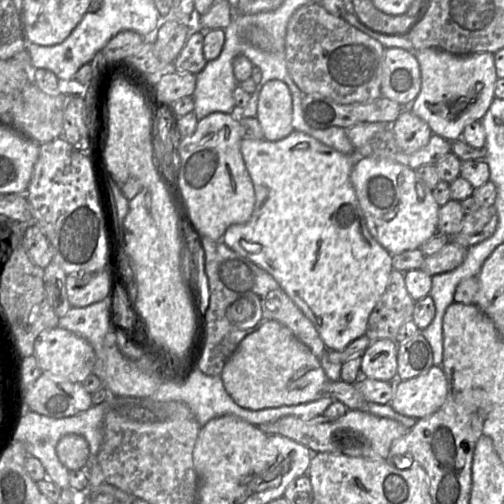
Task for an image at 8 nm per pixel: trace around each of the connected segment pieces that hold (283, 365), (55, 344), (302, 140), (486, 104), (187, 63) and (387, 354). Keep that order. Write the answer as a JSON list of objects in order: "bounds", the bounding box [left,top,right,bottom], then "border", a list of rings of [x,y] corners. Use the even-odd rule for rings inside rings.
[{"bounds":[220,320,330,410],"border":[[[275,320],[264,322],[240,342],[220,377],[234,402],[249,410],[317,400],[323,397],[324,387],[330,381],[311,350],[289,328]]]},{"bounds":[34,327,95,383],"border":[[[55,327],[45,329],[35,340],[34,356],[43,372],[70,382],[83,383],[93,372],[95,352],[80,335]]]},{"bounds":[222,130,393,351],"border":[[[293,130],[287,137],[278,141],[256,140],[244,137],[241,141],[240,150],[254,186],[255,205],[250,220],[244,224],[233,224],[228,227],[222,237],[222,241],[231,250],[255,263],[276,280],[295,305],[313,323],[328,350],[342,351],[352,341],[365,335],[369,315],[384,294],[393,270],[392,255],[370,234],[350,180],[350,174],[355,163],[360,158],[364,158],[364,156],[359,156],[356,152],[352,154],[341,153],[312,136],[297,130]]]},{"bounds":[409,48,498,142],"border":[[[435,48],[413,52],[420,67],[421,88],[409,109],[424,120],[434,134],[450,142],[460,139],[465,126],[481,121],[495,98],[498,76],[494,53],[454,55]]]},{"bounds":[168,27,208,74],"border":[[[194,27],[181,52],[168,69],[193,74],[201,72],[208,62],[203,53],[204,33],[202,28]]]},{"bounds":[361,339,397,382],"border":[[[379,339],[373,341],[361,356],[361,376],[387,382],[397,381],[396,341]]]}]

